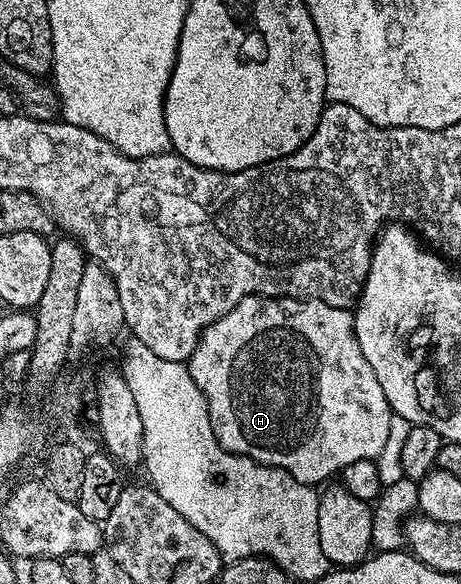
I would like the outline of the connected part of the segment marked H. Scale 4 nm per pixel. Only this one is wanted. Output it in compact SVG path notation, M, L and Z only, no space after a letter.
M250 295L204 329L191 354L189 370L207 399L207 417L216 441L234 455L280 467L297 481L319 485L330 475L338 476L353 461L378 460L385 449L393 412L377 373L357 345L355 317L348 308L325 305L320 299Z

